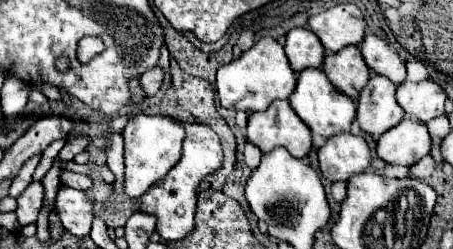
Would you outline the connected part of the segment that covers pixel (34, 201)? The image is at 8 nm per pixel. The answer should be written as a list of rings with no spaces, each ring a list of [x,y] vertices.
[[[30,183],[28,189],[16,201],[18,201],[18,207],[16,207],[18,223],[22,227],[30,225],[30,223],[36,223],[38,213],[42,209],[42,201],[44,201],[44,187],[42,187],[42,183]]]

